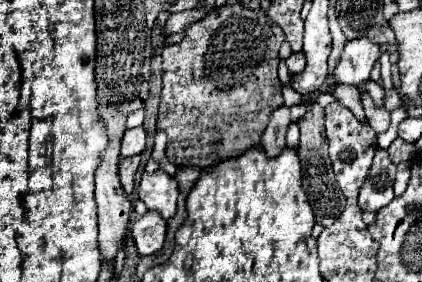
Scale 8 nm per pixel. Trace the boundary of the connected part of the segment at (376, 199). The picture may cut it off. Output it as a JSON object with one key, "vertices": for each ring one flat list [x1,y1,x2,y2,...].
{"vertices":[[378,148,364,186,360,188,360,208,366,212,378,212,394,200,394,176,396,166,390,162,388,152]]}

